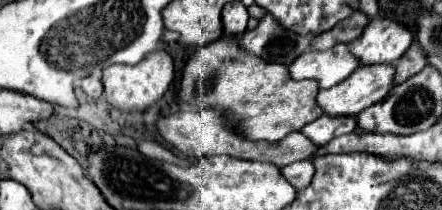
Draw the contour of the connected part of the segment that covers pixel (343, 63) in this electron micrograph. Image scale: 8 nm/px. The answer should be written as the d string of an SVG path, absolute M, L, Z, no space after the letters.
M337 44L325 52L305 52L289 66L289 72L295 80L315 78L319 82L319 88L331 88L345 80L357 66L359 60L347 52L347 44Z

